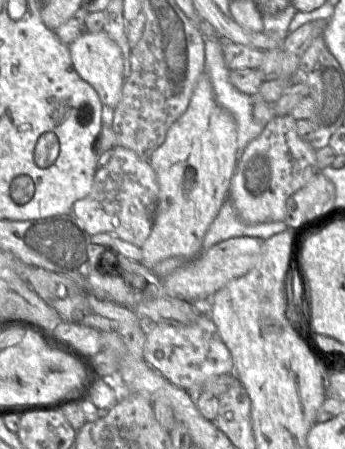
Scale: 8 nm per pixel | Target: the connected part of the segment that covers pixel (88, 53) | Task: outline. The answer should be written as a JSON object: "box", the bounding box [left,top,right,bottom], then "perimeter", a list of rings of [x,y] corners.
{"box":[69,31,124,110],"perimeter":[[[84,31],[69,45],[69,50],[78,75],[95,89],[103,105],[115,110],[121,100],[124,84],[124,66],[120,47],[103,32]]]}

